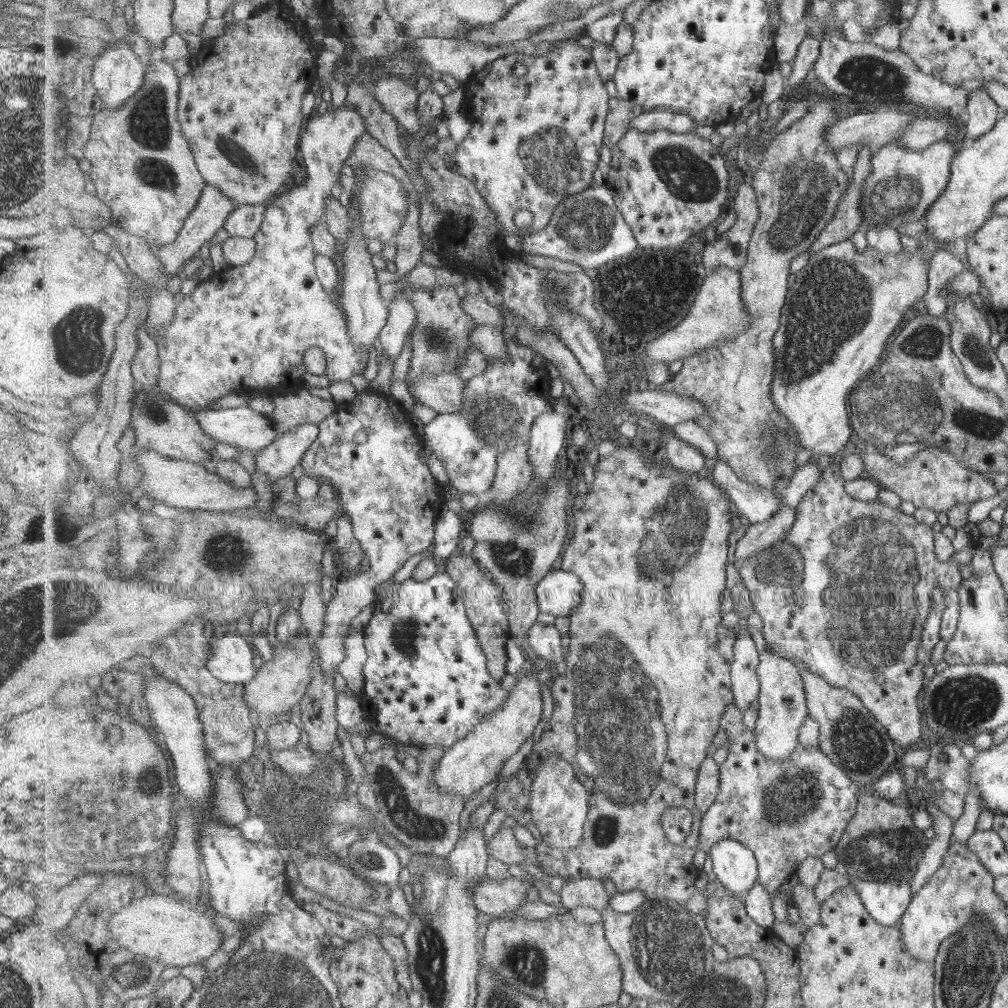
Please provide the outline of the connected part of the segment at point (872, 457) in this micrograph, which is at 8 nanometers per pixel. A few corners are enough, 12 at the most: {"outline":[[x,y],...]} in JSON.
{"outline":[[867,445],[866,477],[912,502],[947,512],[998,492],[949,449],[899,465]]}

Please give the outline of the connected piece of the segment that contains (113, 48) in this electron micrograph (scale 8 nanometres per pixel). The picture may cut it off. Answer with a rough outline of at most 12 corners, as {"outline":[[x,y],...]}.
{"outline":[[123,39],[109,43],[93,82],[104,108],[123,107],[147,66]]}

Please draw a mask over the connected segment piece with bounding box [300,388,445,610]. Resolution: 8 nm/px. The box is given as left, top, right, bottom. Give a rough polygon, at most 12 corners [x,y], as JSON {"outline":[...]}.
{"outline":[[374,388],[300,464],[333,486],[370,569],[343,606],[435,544],[442,484],[415,414]]}

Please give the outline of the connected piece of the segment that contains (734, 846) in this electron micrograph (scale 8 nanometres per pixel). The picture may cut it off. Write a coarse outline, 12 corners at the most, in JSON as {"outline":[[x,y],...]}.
{"outline":[[731,837],[709,852],[713,872],[745,900],[759,880],[754,850]]}

